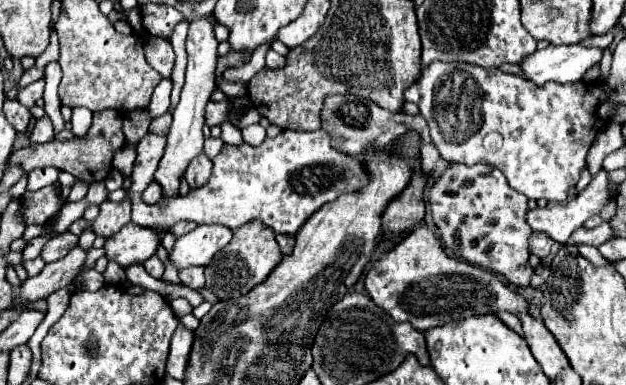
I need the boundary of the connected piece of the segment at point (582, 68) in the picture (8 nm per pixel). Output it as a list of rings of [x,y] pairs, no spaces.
[[[549,45],[543,51],[535,51],[519,63],[525,77],[537,85],[547,81],[575,83],[583,73],[601,61],[601,49],[587,49],[581,45]]]

